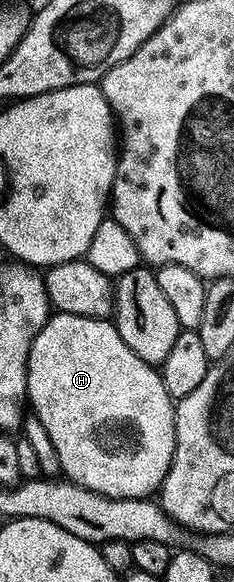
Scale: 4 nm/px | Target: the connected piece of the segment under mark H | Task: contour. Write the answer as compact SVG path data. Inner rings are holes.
M53 313L49 317L48 323L42 328L42 332L38 332L38 336L30 348L26 402L31 413L36 414L38 420L42 422L43 427L49 433L50 441L54 444L54 451L57 452L60 461L60 469L67 481L77 482L82 488L111 498L148 498L159 491L160 485L164 483L164 477L168 475L168 469L176 451L176 407L174 400L169 396L166 384L160 377L157 367L146 364L146 360L134 356L134 352L130 352L126 340L122 340L122 336L109 319Z

